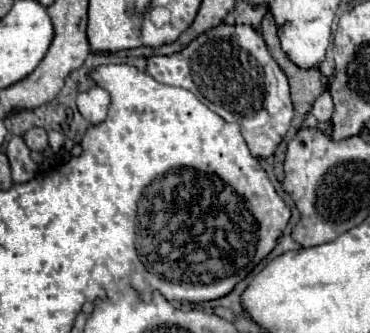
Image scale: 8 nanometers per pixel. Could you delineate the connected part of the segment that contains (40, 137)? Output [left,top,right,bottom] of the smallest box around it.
[23,128,49,152]

